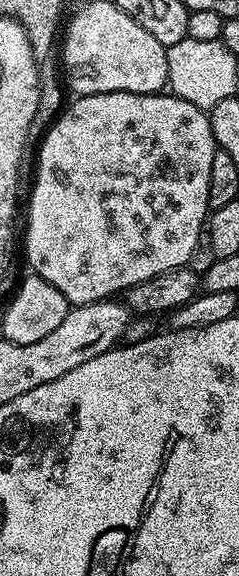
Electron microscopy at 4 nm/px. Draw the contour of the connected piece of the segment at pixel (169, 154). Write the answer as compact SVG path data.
M113 90L88 96L72 95L62 106L62 111L50 123L49 129L40 137L35 150L35 165L32 180L23 200L23 252L30 267L45 274L65 290L72 305L89 304L106 297L114 288L131 282L149 278L158 272L173 270L190 265L191 255L200 236L204 235L209 215L209 166L213 166L213 154L217 150L215 135L211 129L210 115L204 109L185 102L180 96L163 90L134 92L133 90Z

